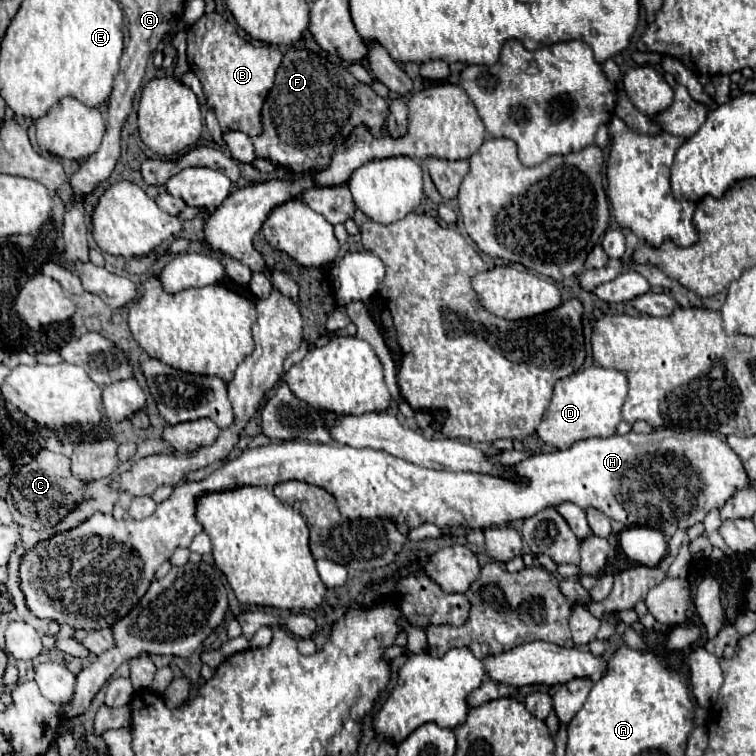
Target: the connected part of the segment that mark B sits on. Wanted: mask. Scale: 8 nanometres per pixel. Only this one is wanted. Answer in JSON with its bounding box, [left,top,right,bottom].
[187,13,283,135]

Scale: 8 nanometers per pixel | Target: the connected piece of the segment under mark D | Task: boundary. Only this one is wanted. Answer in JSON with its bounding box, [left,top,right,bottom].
[537,367,627,449]

